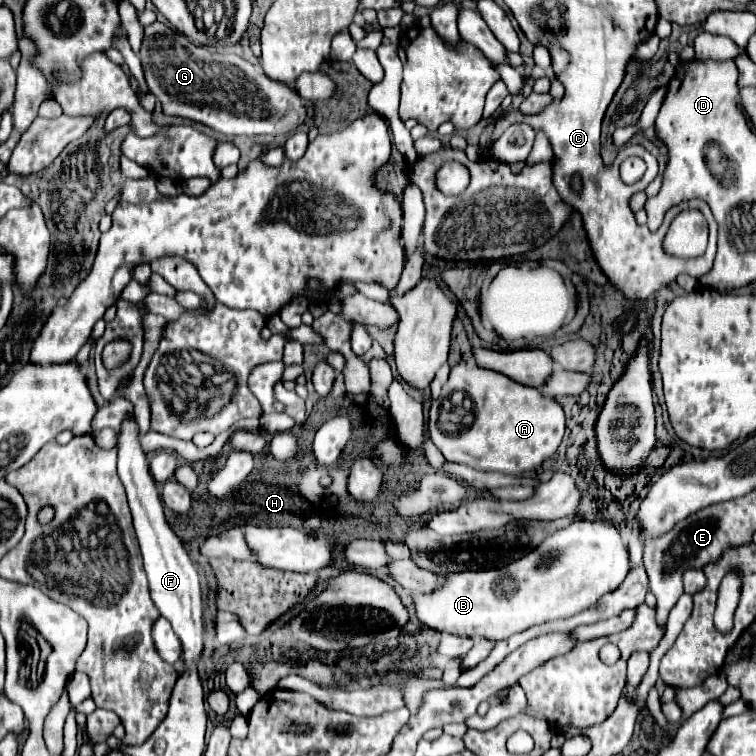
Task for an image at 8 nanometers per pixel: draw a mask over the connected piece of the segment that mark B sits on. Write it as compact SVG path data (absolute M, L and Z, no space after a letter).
M579 520L559 528L539 548L507 566L449 574L433 594L415 594L415 610L417 618L429 628L503 640L525 628L569 618L589 608L603 594L615 590L627 572L629 552L619 528L607 520Z

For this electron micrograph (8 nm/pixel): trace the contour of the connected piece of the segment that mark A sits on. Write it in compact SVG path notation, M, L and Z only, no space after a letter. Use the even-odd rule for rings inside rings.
M465 360L451 368L445 396L431 402L427 422L431 442L441 454L455 464L465 464L483 472L503 472L521 476L537 470L543 460L555 454L565 432L565 412L553 400L543 396L537 388L523 386L495 370L471 366ZM465 392L471 400L469 422L451 422L451 394ZM449 404L449 406L445 406ZM441 408L449 408L447 412Z

